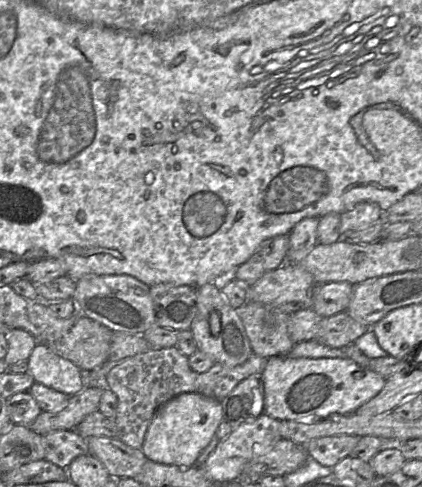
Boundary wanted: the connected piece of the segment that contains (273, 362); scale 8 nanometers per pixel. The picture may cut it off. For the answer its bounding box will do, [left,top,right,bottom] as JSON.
[260,356,386,421]

